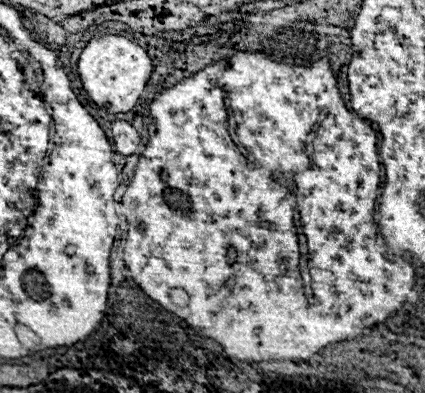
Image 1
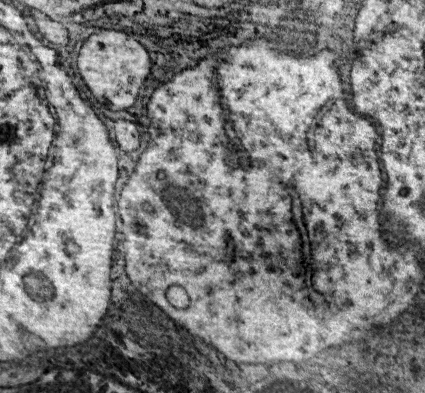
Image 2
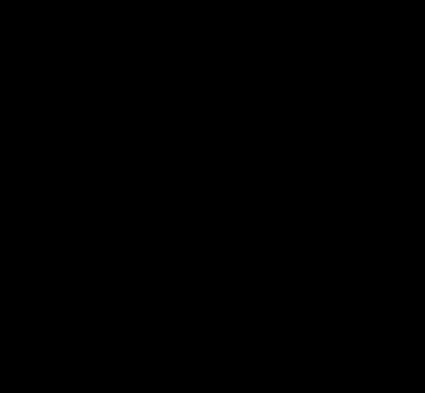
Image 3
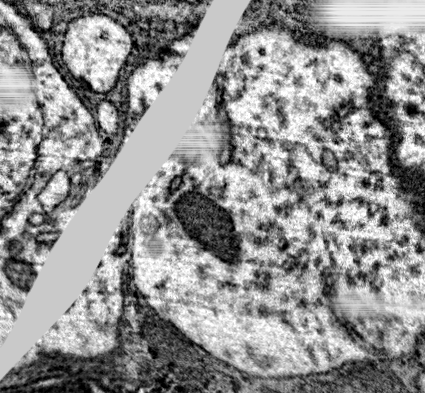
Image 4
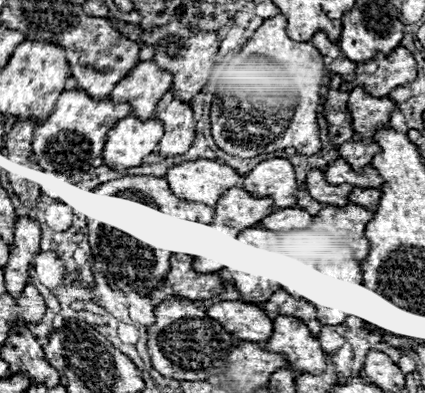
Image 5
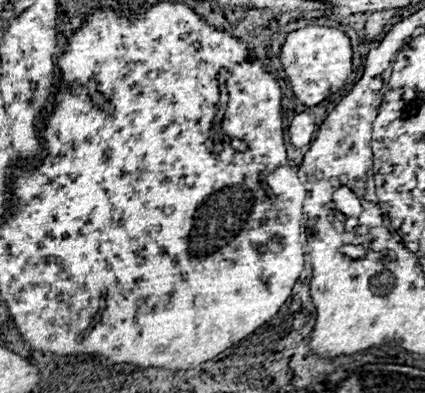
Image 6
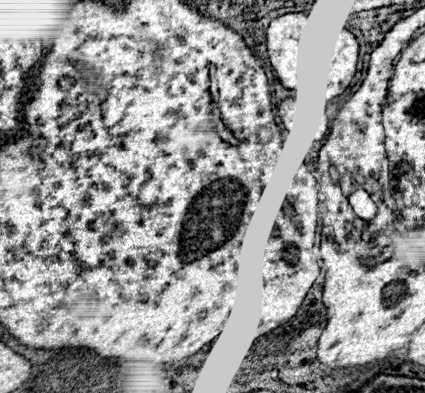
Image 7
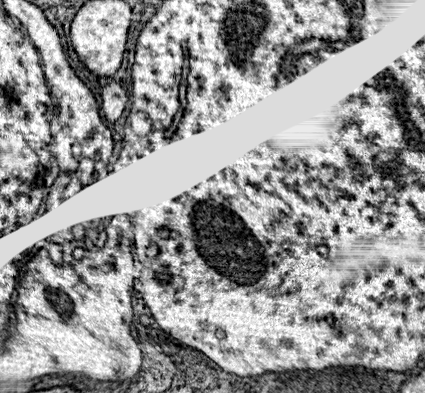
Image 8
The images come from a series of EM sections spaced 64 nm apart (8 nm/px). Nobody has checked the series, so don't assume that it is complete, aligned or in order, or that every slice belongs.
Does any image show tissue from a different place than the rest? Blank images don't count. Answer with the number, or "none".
5

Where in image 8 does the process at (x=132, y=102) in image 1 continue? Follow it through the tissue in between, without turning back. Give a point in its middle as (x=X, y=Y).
(x=100, y=27)

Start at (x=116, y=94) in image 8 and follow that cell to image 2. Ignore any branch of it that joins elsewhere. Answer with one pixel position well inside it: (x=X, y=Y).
(x=127, y=134)

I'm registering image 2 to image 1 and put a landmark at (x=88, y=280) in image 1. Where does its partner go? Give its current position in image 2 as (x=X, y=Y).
(x=88, y=280)

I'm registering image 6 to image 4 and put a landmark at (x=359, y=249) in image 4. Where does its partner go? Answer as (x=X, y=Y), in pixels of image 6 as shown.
(x=76, y=243)

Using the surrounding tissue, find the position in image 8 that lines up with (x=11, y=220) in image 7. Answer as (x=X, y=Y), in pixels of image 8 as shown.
(x=418, y=233)

